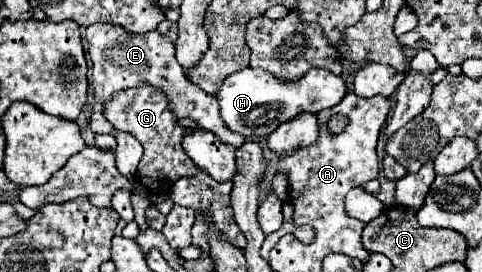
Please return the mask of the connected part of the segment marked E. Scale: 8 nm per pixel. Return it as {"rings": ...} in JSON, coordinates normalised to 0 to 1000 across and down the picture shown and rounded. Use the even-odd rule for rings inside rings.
{"rings":[[[195,88],[195,96],[178,103],[178,147],[183,147],[183,199],[191,213],[191,287],[195,287],[195,346],[199,346],[199,382],[191,404],[187,471],[207,493],[232,493],[245,515],[241,618],[253,647],[261,647],[270,662],[282,647],[282,610],[295,581],[295,529],[270,493],[228,478],[228,463],[212,419],[212,390],[216,390],[220,360],[228,360],[228,346],[257,331],[257,324],[270,324],[270,316],[286,316],[295,301],[307,301],[307,309],[332,324],[349,353],[353,397],[369,419],[369,434],[390,426],[390,434],[407,441],[411,463],[440,485],[456,522],[465,522],[473,537],[498,544],[510,522],[510,507],[502,493],[481,485],[461,449],[452,368],[444,353],[427,346],[423,331],[411,331],[411,316],[402,316],[378,272],[378,243],[369,243],[369,228],[361,213],[361,162],[349,132],[332,125],[328,110],[320,110],[311,125],[261,125],[261,110],[245,110],[245,96]]]}

